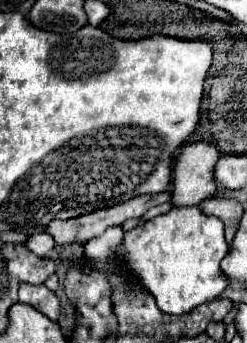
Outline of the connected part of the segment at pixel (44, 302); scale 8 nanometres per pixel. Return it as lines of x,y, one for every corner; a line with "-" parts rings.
22,283
20,291
18,291
18,297
20,297
20,303
26,303
26,305
38,309
50,321
56,321
58,315
60,315
60,301
46,285

